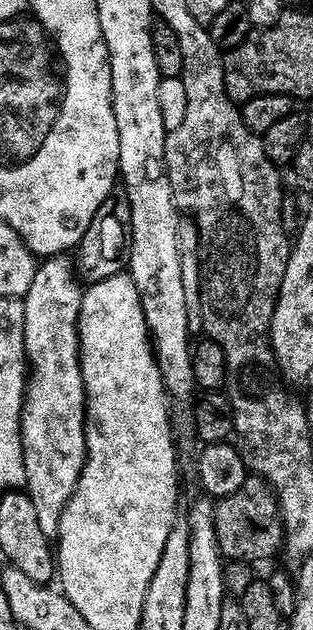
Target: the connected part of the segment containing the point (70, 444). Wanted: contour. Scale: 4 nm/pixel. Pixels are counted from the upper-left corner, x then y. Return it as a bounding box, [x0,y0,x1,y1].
[19,255,89,538]

